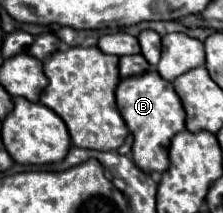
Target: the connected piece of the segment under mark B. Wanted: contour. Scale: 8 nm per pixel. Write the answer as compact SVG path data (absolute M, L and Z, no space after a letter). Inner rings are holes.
M145 72L141 76L123 78L117 86L117 108L131 130L133 142L133 162L145 172L165 172L169 166L167 146L171 138L185 128L185 110L181 98L173 90L173 84L159 78L157 72Z

